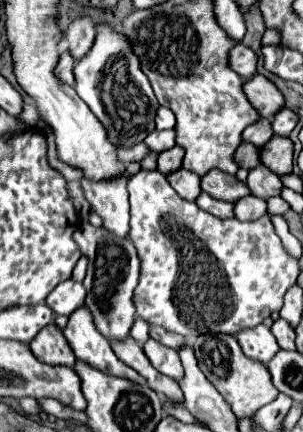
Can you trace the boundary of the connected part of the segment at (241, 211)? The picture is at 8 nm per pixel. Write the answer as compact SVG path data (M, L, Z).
M244 196L234 204L234 216L238 220L256 220L266 214L266 202L256 196Z

